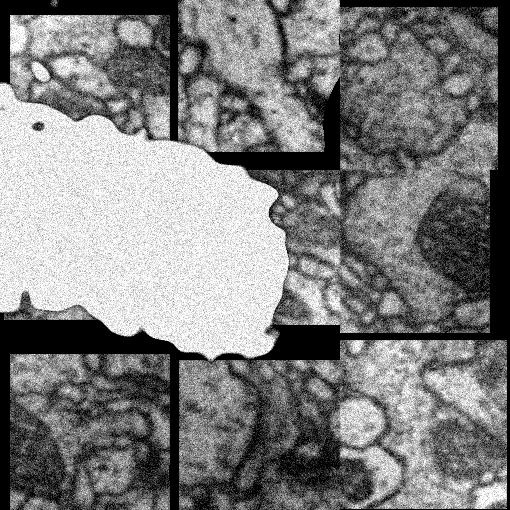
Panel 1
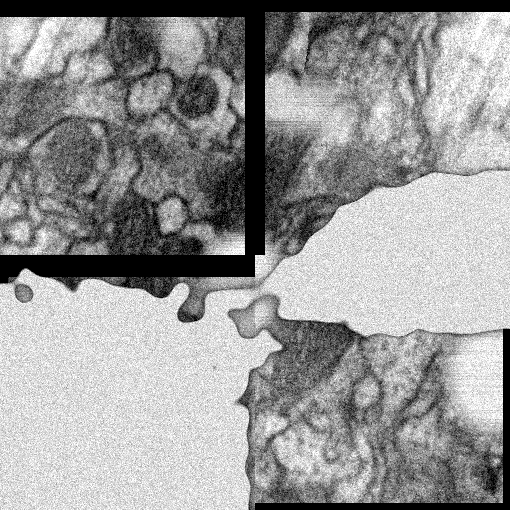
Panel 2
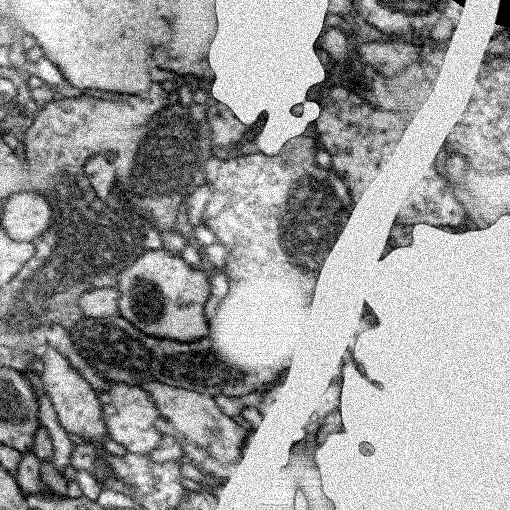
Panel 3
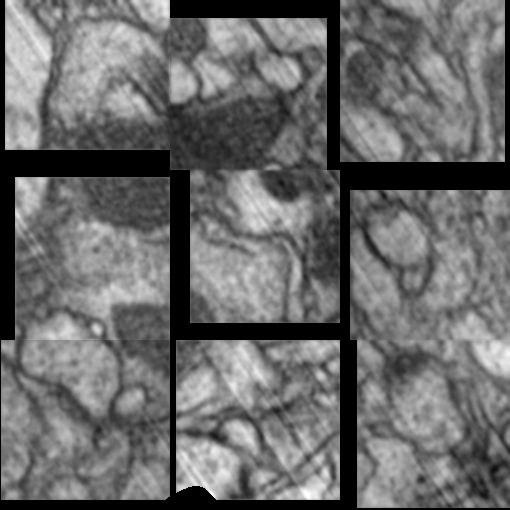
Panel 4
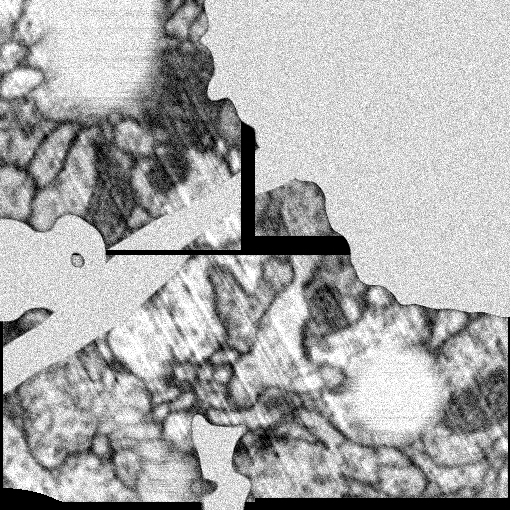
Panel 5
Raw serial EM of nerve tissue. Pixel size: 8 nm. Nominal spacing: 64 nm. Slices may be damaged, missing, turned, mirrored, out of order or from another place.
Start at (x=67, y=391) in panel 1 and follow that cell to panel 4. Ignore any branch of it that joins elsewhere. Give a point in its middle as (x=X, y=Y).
(x=130, y=401)

